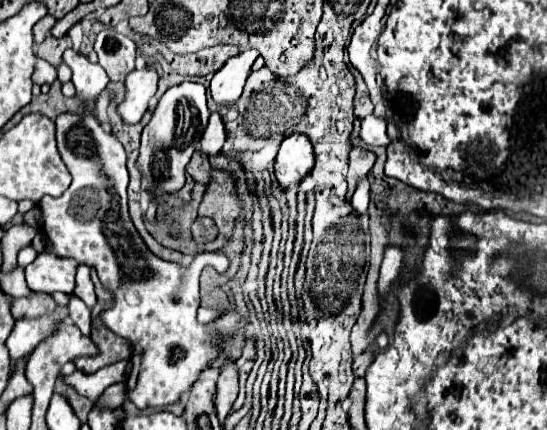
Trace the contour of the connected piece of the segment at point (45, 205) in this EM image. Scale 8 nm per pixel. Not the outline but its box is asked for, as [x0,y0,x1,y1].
[26,49,240,409]

